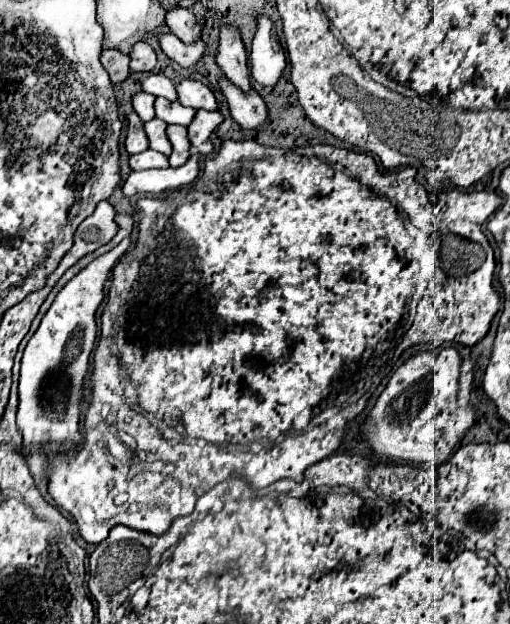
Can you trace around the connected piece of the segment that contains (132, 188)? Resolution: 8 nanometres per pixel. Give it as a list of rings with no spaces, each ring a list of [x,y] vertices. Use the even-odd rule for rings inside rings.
[[[193,153],[183,167],[167,169],[149,169],[149,171],[131,171],[123,183],[123,193],[133,195],[159,195],[169,189],[179,189],[195,181],[199,175],[199,153]]]

